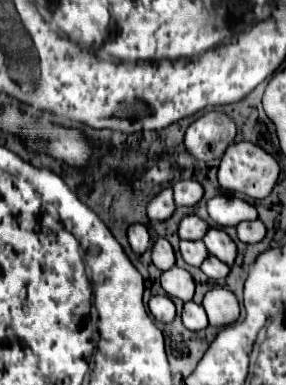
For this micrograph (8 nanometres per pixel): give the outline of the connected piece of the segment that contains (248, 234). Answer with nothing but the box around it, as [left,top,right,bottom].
[236,219,266,243]

